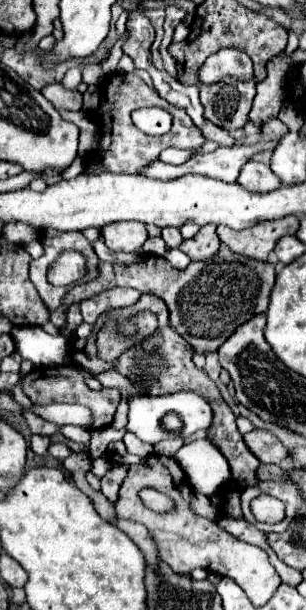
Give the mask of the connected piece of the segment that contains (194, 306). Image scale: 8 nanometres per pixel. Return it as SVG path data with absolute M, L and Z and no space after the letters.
M226 245L220 247L220 251L202 263L190 263L186 269L178 271L174 269L164 257L154 257L154 255L144 255L140 261L136 263L98 263L98 277L94 281L88 283L80 283L74 285L62 299L64 309L68 309L72 303L78 303L82 299L90 299L92 295L98 295L110 287L134 287L140 293L152 293L156 297L160 297L168 309L170 309L170 325L184 337L188 339L188 343L194 347L194 351L200 353L210 353L210 351L218 351L218 347L236 331L238 325L242 325L246 319L250 319L256 313L264 313L268 309L268 301L270 301L270 291L274 287L274 265L266 263L266 261L256 261L244 255L236 255L232 253Z

